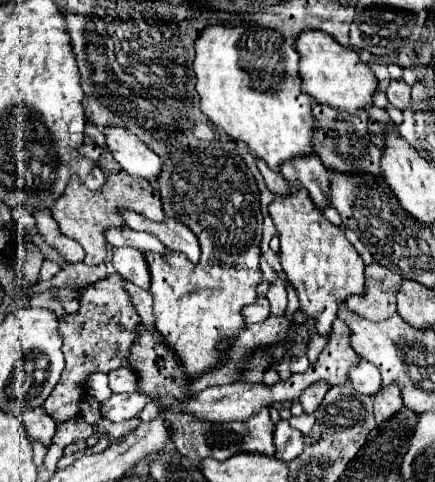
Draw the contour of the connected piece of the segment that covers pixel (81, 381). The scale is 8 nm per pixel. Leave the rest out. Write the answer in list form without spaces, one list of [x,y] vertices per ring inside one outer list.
[[[112,274],[96,284],[90,284],[80,294],[80,308],[76,314],[64,314],[58,318],[58,332],[64,340],[62,352],[66,358],[66,368],[60,376],[60,382],[54,386],[52,394],[44,402],[44,410],[54,422],[66,422],[80,416],[80,404],[86,396],[86,382],[92,374],[120,368],[128,364],[130,348],[138,338],[140,316],[132,304],[130,294],[124,288],[124,278],[120,274]]]

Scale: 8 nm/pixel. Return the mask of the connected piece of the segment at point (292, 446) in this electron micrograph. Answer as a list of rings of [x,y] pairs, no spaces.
[[[280,420],[274,428],[274,446],[276,446],[276,458],[290,462],[292,458],[304,452],[304,436],[302,432],[290,428],[286,420]]]

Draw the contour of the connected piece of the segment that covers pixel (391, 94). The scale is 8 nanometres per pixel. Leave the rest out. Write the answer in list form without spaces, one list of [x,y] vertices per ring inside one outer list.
[[[392,80],[386,96],[388,96],[392,106],[396,106],[400,110],[406,110],[408,102],[410,102],[410,86],[404,80]]]

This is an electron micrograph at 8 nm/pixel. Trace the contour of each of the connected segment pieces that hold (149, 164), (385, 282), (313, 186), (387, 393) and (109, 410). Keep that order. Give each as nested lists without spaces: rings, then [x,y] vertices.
[[[106,128],[106,142],[108,150],[116,158],[120,166],[132,176],[148,178],[152,184],[160,176],[162,160],[156,156],[144,142],[140,142],[132,132],[118,130],[118,128]]]
[[[378,262],[366,266],[366,296],[350,296],[348,310],[368,320],[388,320],[396,312],[396,294],[402,286],[402,276],[380,266]]]
[[[296,158],[292,162],[284,162],[280,166],[280,174],[286,178],[288,184],[308,190],[312,202],[324,210],[330,204],[328,190],[330,190],[330,172],[324,168],[320,158]]]
[[[398,386],[382,388],[382,390],[374,396],[374,414],[376,414],[376,422],[380,424],[380,422],[392,418],[394,414],[400,412],[402,406],[404,406],[404,402],[402,402],[402,394],[400,394]]]
[[[144,392],[134,394],[112,394],[108,402],[102,404],[102,418],[110,422],[122,422],[136,416],[150,398]]]

